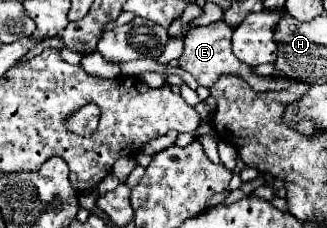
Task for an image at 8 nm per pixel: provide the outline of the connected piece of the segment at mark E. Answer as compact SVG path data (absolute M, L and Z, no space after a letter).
M216 21L216 23L210 23L206 27L196 27L196 29L188 31L186 37L184 37L184 53L178 59L180 67L186 69L188 73L192 73L196 77L196 81L200 85L204 85L204 87L212 87L220 75L242 77L256 91L270 91L270 89L276 91L276 89L284 89L286 87L286 83L280 77L260 77L260 75L256 75L252 71L250 65L238 61L234 57L232 49L230 49L230 35L232 35L232 27L226 25L224 21Z

